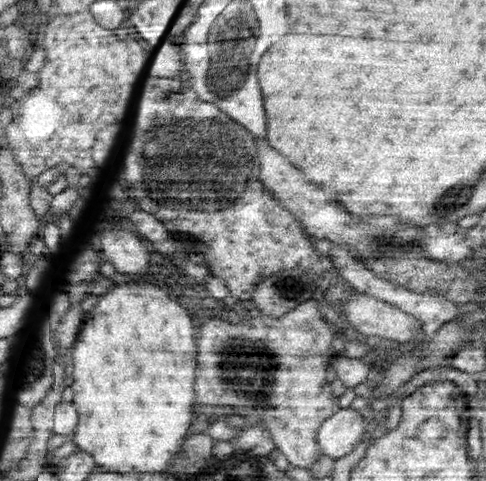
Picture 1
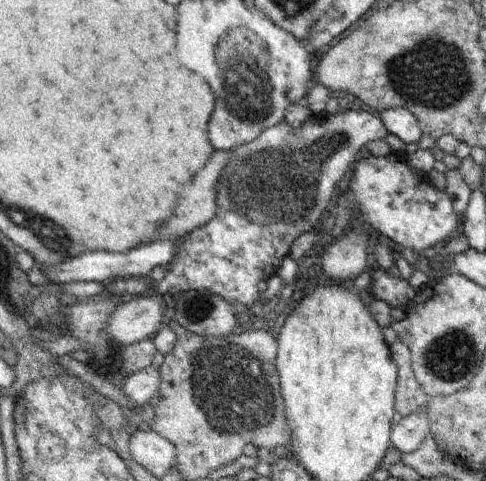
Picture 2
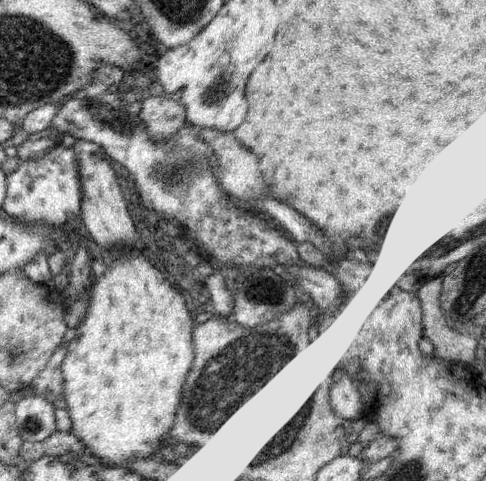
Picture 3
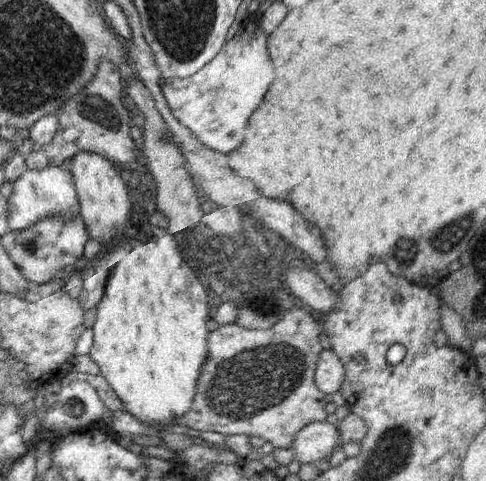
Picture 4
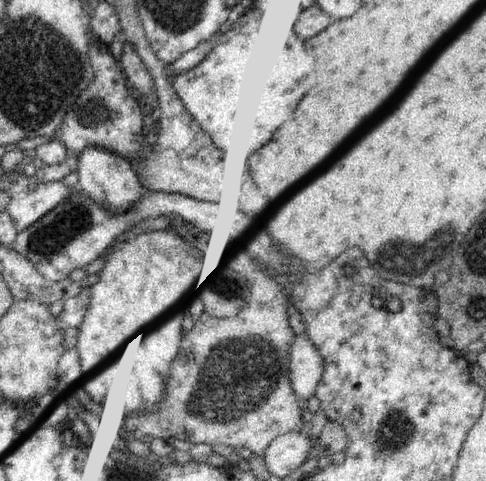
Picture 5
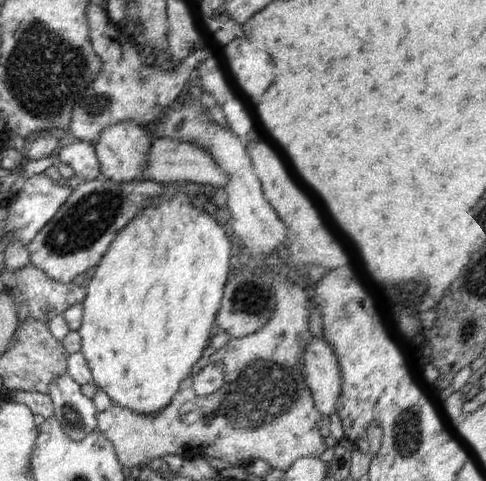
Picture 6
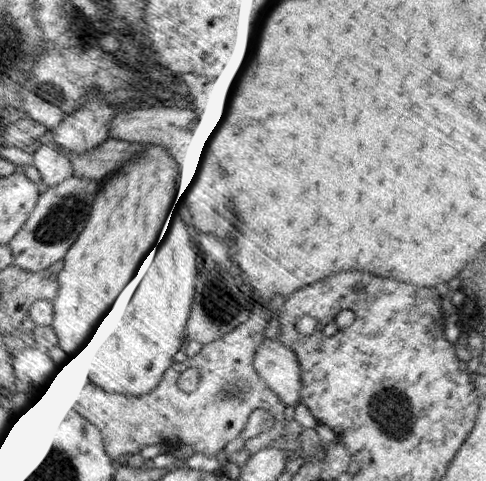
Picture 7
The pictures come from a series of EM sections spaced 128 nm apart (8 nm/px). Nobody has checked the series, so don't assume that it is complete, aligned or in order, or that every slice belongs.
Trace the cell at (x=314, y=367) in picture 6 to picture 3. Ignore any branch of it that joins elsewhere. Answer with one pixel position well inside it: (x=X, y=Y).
(x=344, y=398)

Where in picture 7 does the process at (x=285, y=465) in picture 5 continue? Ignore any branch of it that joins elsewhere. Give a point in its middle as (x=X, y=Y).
(x=266, y=466)

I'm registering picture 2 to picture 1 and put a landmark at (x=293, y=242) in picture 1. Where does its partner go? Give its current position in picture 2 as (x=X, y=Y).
(x=174, y=264)

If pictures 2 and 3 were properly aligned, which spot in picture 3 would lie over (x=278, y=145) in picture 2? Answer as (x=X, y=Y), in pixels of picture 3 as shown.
(x=185, y=133)

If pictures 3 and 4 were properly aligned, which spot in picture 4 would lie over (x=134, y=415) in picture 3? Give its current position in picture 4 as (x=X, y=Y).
(x=168, y=404)

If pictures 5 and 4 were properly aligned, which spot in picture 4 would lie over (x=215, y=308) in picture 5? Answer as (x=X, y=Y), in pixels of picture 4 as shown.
(x=237, y=322)

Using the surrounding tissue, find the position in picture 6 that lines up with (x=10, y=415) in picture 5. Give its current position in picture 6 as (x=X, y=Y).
(x=30, y=415)

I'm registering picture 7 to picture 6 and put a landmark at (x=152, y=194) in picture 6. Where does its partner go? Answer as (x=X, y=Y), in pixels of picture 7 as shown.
(x=120, y=188)

